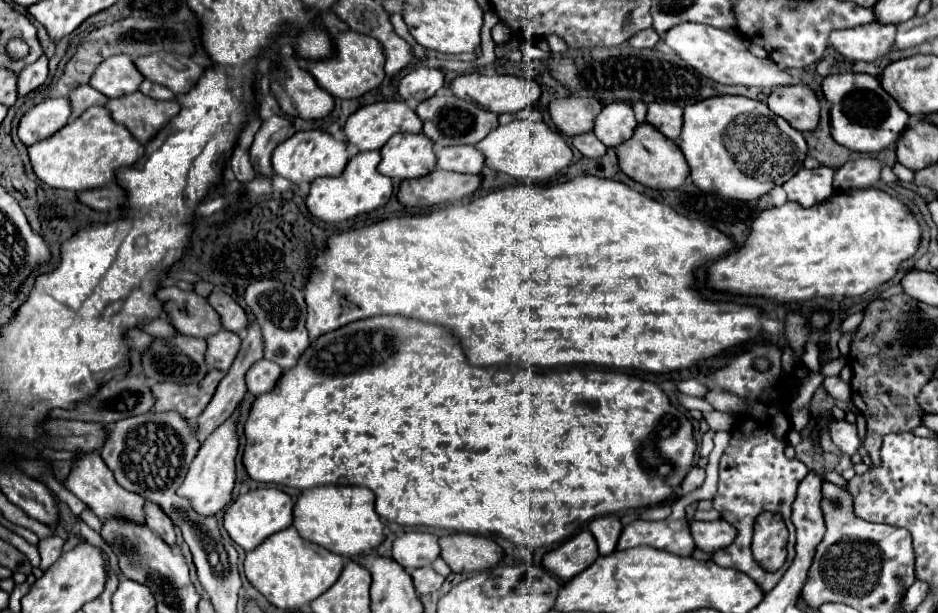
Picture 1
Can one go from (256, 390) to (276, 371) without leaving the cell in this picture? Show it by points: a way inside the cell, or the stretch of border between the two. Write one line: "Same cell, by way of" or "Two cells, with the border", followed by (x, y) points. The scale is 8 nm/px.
Same cell, by way of (267, 383)

